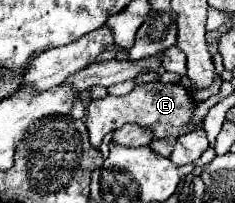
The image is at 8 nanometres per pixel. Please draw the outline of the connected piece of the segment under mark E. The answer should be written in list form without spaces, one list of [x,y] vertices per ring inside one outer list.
[[[143,83],[137,85],[131,93],[123,97],[113,97],[107,95],[103,99],[95,99],[87,107],[87,117],[85,125],[89,131],[89,141],[95,149],[99,149],[101,141],[105,135],[113,133],[115,129],[123,127],[125,123],[135,123],[143,129],[153,131],[153,139],[167,139],[167,137],[181,137],[189,133],[189,123],[193,121],[195,107],[199,103],[191,97],[191,91],[181,85],[181,83]]]

